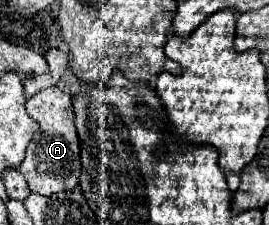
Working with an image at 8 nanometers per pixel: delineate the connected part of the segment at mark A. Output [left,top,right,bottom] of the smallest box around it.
[19,87,81,195]

